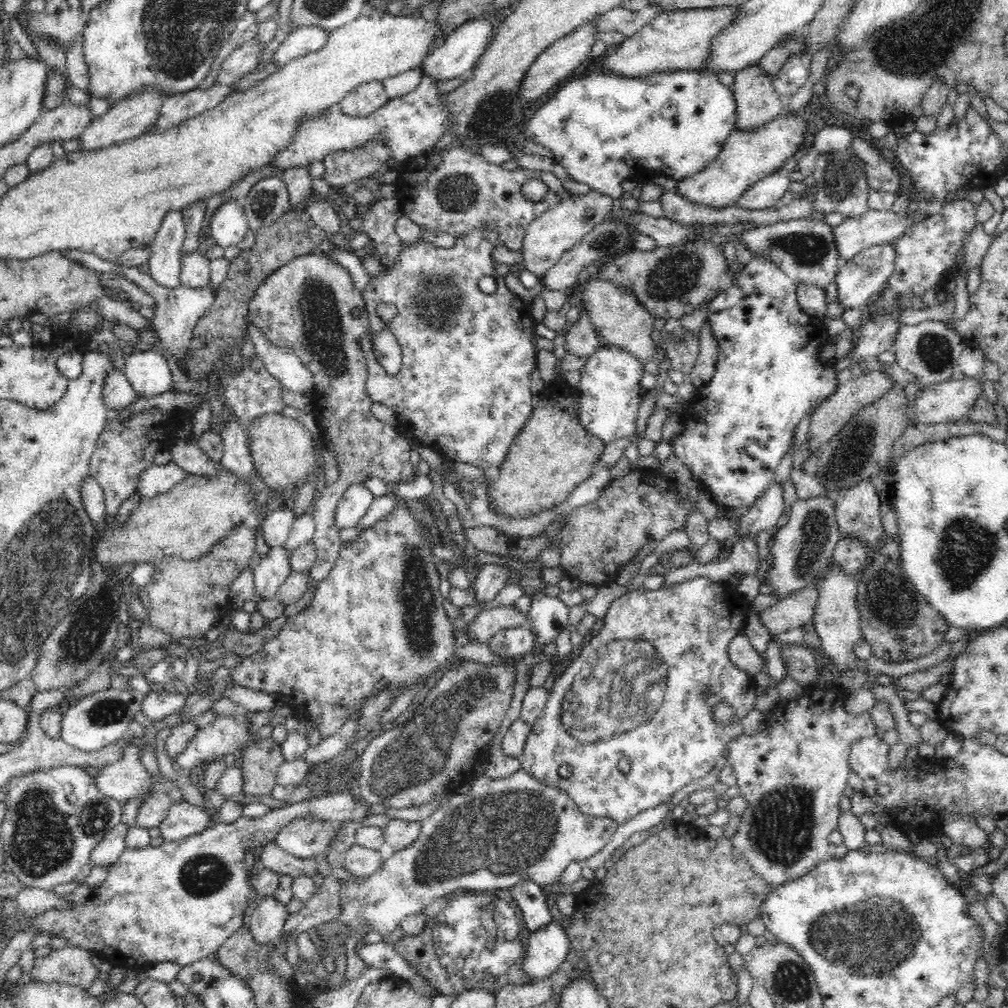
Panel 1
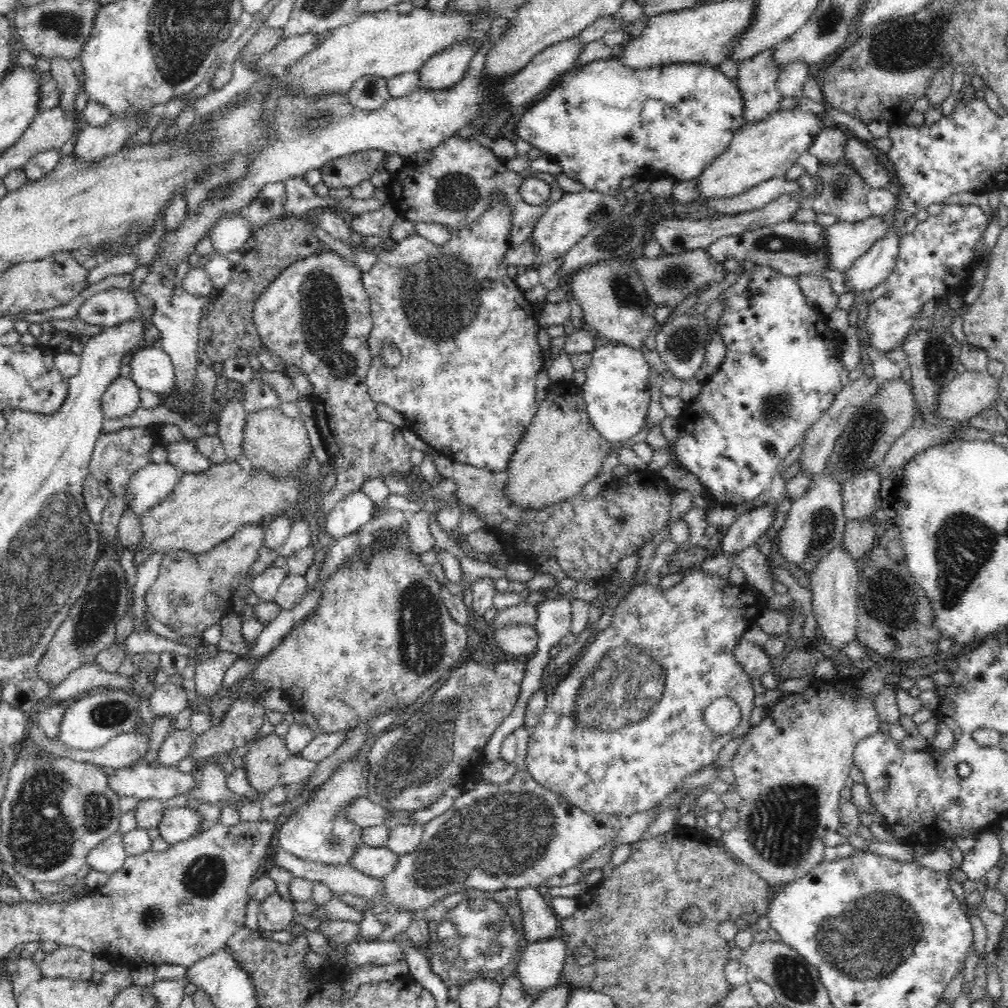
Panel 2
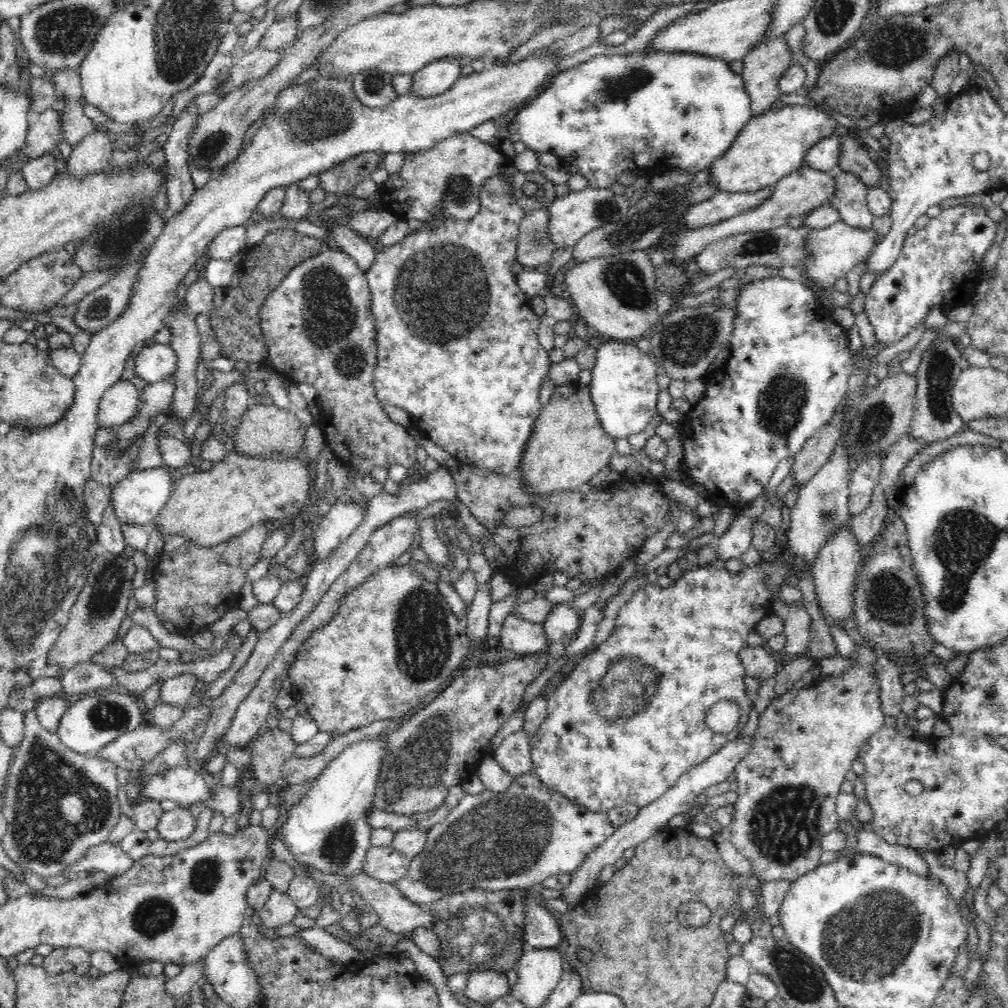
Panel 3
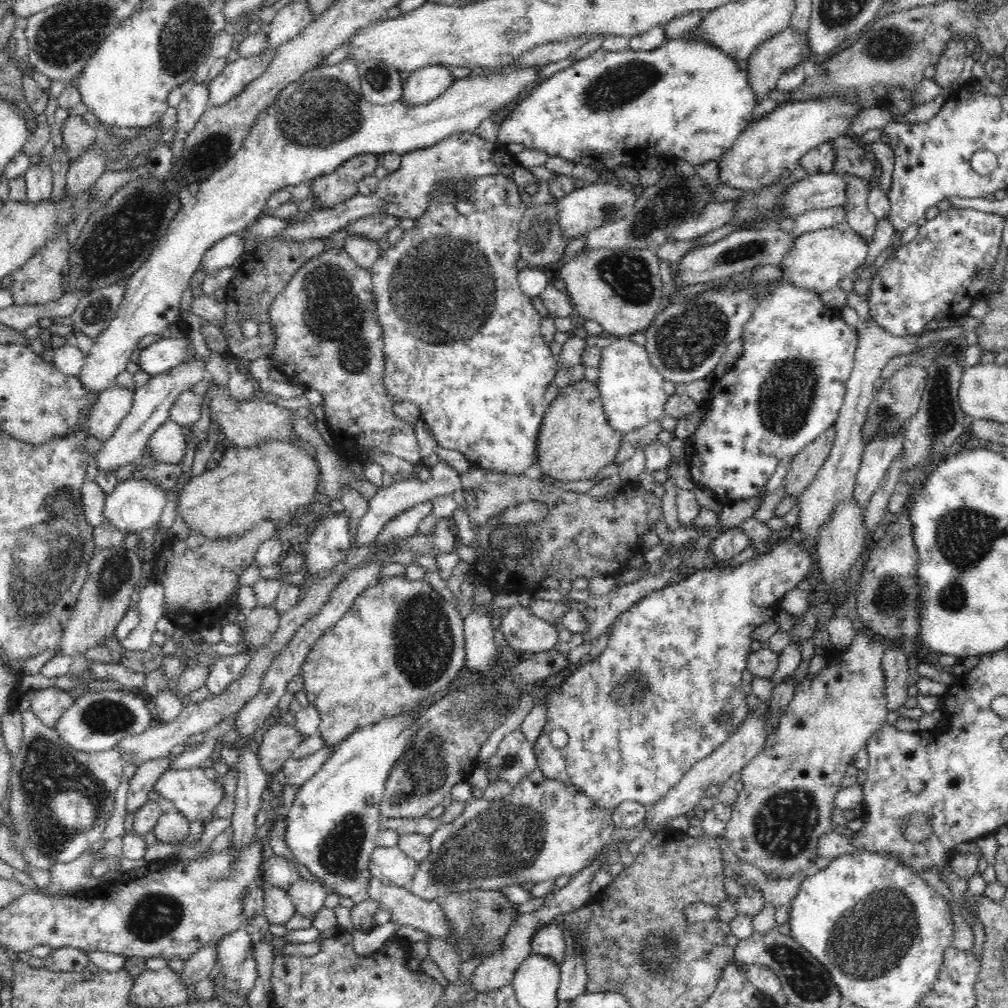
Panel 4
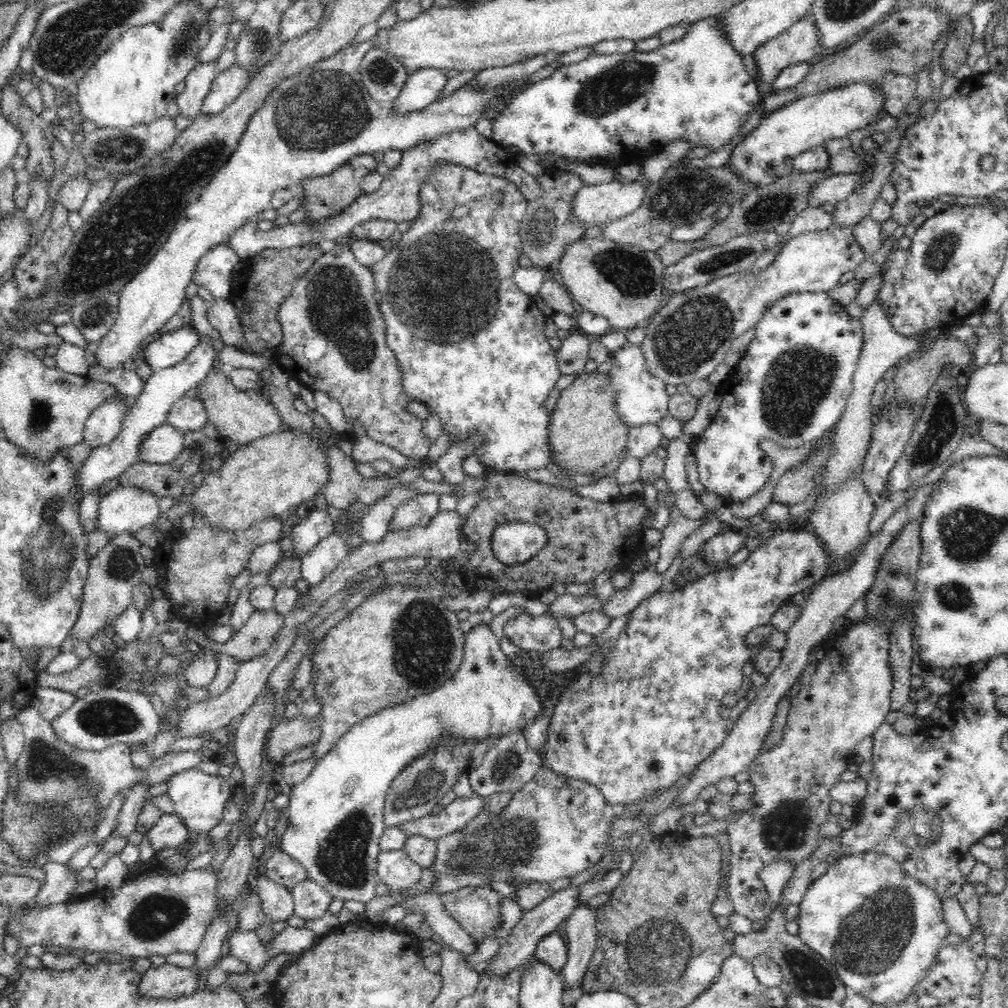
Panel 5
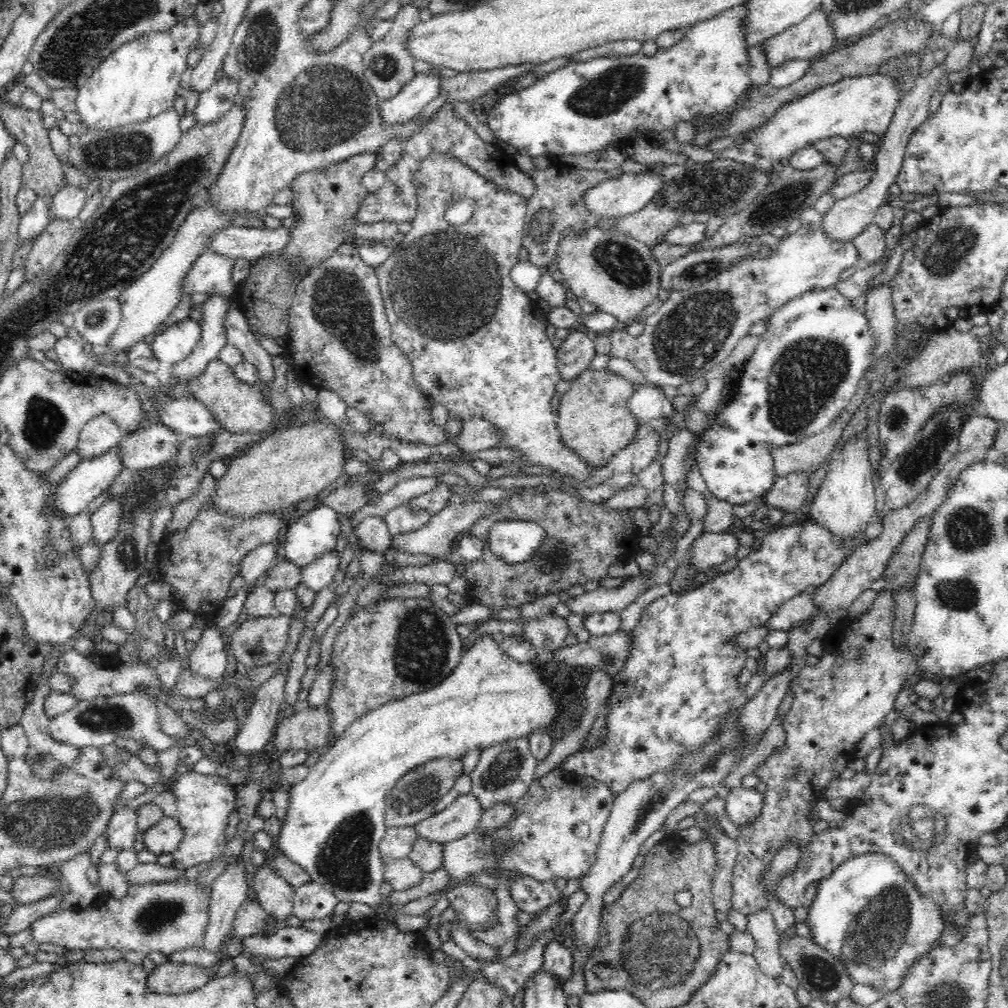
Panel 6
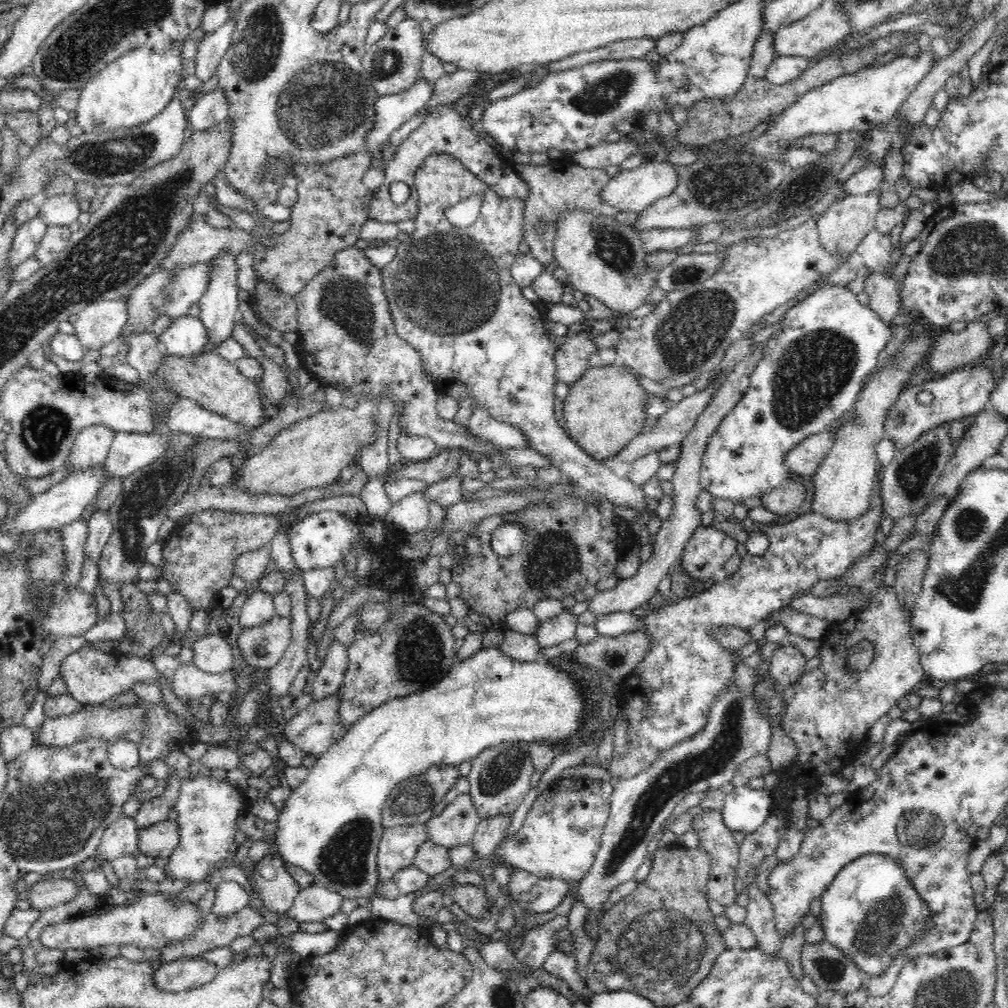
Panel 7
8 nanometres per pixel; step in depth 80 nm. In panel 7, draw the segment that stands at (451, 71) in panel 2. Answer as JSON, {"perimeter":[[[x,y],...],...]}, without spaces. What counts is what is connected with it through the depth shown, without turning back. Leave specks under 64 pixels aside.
{"perimeter":[[[424,78],[418,79],[410,88],[388,96],[379,96],[375,106],[374,124],[366,136],[363,150],[372,152],[383,149],[394,130],[418,114],[432,98],[434,85]]]}

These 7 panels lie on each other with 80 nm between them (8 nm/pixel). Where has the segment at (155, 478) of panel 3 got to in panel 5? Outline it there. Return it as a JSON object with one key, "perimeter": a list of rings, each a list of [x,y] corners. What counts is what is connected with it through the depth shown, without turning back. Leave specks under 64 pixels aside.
{"perimeter":[[[118,484],[101,498],[97,530],[114,539],[123,532],[136,532],[150,526],[160,516],[159,498],[148,489]]]}

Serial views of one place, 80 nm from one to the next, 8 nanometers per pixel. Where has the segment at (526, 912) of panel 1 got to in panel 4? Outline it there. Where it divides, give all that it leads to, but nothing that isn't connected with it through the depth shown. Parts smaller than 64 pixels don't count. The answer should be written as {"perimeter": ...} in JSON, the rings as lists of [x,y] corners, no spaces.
{"perimeter":[[[544,923],[535,933],[532,939],[532,950],[536,954],[548,956],[556,963],[562,964],[564,961],[564,934],[561,923]]]}

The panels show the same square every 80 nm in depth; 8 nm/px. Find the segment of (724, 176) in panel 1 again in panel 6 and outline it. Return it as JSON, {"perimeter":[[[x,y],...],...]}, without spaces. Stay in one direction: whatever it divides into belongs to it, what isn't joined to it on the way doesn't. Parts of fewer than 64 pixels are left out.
{"perimeter":[[[880,72],[838,80],[780,107],[770,120],[753,130],[750,138],[735,147],[720,150],[718,156],[769,172],[773,180],[789,165],[794,152],[812,146],[816,140],[832,136],[850,138],[863,132],[883,137],[900,102],[897,92],[894,78]]]}

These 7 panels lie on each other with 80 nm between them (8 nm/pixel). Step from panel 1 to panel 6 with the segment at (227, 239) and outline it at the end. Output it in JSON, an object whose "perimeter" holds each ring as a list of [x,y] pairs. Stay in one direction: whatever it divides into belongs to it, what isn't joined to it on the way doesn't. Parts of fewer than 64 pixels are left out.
{"perimeter":[[[205,251],[187,273],[181,299],[188,294],[193,297],[196,294],[217,293],[233,298],[236,286],[232,280],[234,265],[233,258]]]}

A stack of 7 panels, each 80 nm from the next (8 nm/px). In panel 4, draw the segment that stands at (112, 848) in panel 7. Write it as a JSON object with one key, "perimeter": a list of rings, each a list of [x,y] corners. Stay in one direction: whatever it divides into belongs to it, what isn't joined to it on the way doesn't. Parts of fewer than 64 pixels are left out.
{"perimeter":[[[171,756],[158,758],[138,765],[134,777],[130,781],[131,789],[127,797],[127,812],[136,816],[136,812],[149,802],[148,794],[152,792],[154,784],[171,768]]]}

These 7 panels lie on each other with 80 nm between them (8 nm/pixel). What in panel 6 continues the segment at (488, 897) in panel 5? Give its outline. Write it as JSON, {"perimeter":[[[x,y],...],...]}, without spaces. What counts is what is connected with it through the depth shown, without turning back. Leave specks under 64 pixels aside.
{"perimeter":[[[473,883],[456,885],[444,891],[455,910],[456,921],[472,932],[486,932],[497,914],[495,890]]]}

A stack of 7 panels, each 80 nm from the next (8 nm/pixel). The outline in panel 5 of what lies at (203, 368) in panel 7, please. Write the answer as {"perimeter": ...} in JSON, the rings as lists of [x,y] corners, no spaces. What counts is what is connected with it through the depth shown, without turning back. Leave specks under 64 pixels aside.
{"perimeter":[[[212,368],[208,376],[198,384],[198,390],[198,398],[205,407],[207,420],[214,424],[223,437],[234,440],[239,446],[248,445],[263,436],[278,434],[287,428],[276,406],[270,402],[266,394],[259,389],[236,391],[226,368],[221,371]]]}

